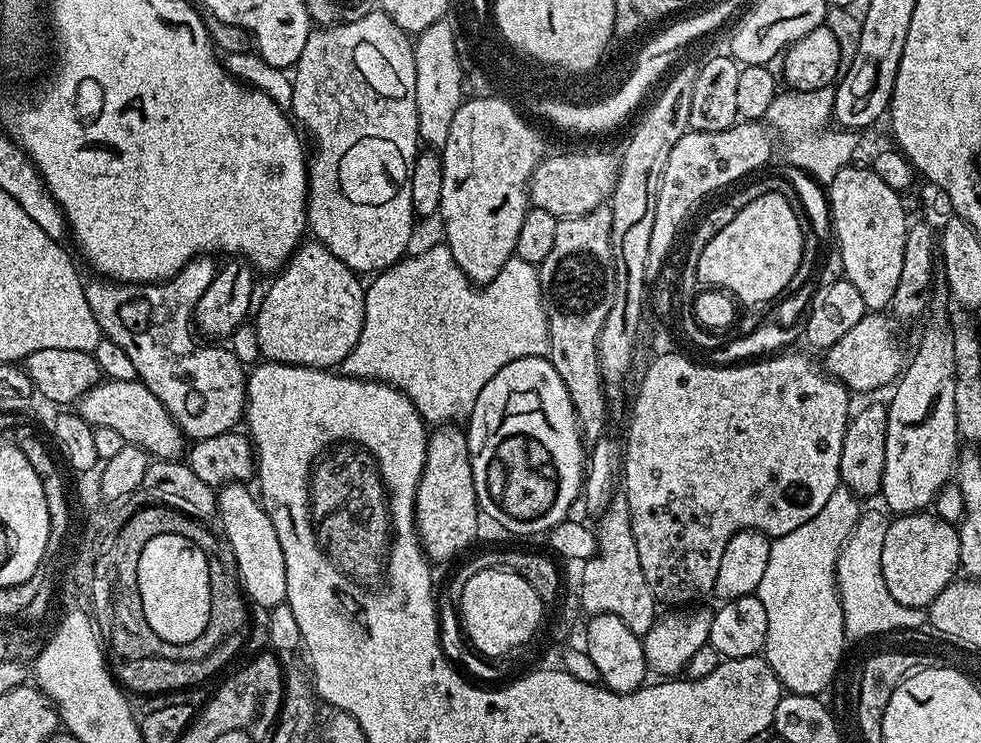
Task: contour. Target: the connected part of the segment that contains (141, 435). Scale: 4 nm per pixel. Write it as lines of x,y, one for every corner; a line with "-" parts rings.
138,378
135,380
110,380
95,384
78,401
78,413
93,428
109,428
122,434
126,444
143,448
149,457
171,460
179,457
186,448
186,440
174,418
154,394

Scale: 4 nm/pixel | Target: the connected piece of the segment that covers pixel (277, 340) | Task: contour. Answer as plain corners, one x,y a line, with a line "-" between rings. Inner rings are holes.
319,242
301,243
300,247
293,252
288,263
280,269
276,280
268,288
268,293
264,296
264,301
259,301
258,307
254,312
254,320
256,316
256,344
260,347
260,352
265,361
273,364
293,364
294,366
302,366
303,368
322,368
325,370
335,369
350,354
350,350
354,350
354,346
358,342
358,334
362,334
362,322
364,321
364,290
365,285
360,284
361,277
353,272
351,268
345,266
341,260
334,258
334,254
330,254
330,250
326,250
326,246

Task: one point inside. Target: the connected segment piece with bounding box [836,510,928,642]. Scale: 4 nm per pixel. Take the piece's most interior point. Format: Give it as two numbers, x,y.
869,609

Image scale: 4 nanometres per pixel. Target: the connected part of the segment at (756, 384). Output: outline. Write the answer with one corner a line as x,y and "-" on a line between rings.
788,350
783,354
773,355
771,358
760,358
755,362
740,362
737,368
707,368
704,364
695,364
692,360
687,360
684,356
679,356
676,352
664,352
661,356
656,356
652,360
652,365
644,372
644,377
640,380
640,389
636,392
636,401
632,404
632,417
628,420
628,441
625,439
622,444
622,495
628,500
628,509
630,510
630,518
632,519
632,529
634,530
634,542
638,546
638,562
642,562
642,574
646,574
646,582
650,586
650,590
656,595
657,601
664,600
668,606
684,606
687,600
696,600
703,592
711,593
716,586
718,578
718,562
722,562
722,550
726,550
726,542
730,542
730,538
734,538
734,534
739,532
762,532
769,538
786,535
792,530
796,530
803,523
809,522
810,518
814,518
818,514
830,496
834,494
837,488
841,487
842,481
840,476
839,458
842,456
842,444
844,435
847,432
847,426
850,419
850,409
848,410
848,399
850,393
839,380
828,375
827,372
816,368
812,365
812,360
808,356
803,356
800,352
792,352
796,350

